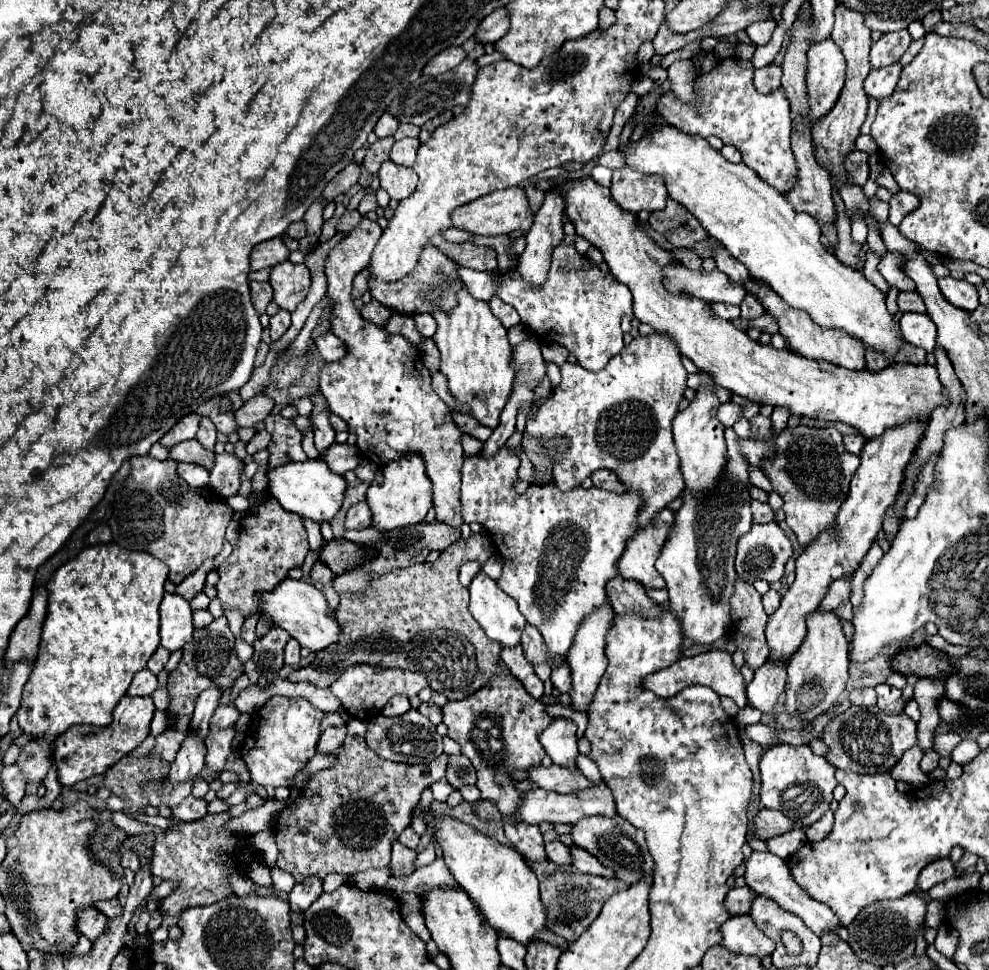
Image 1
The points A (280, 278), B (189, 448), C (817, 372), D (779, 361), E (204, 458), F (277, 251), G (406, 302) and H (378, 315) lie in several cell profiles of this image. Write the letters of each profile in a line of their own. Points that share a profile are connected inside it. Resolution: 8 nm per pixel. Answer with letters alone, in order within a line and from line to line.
A
B E
C D
F
G
H

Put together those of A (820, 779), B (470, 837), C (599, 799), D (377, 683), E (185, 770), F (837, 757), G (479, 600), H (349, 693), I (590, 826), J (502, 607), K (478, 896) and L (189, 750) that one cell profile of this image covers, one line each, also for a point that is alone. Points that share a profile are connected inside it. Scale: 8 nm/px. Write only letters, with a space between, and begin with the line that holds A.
A
B K
C
D H
E L
F
G J
I

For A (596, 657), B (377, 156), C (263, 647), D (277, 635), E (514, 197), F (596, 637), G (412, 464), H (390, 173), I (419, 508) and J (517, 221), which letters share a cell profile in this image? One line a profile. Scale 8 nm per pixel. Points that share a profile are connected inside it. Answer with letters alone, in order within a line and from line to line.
A F
B
C D
E J
G I
H

